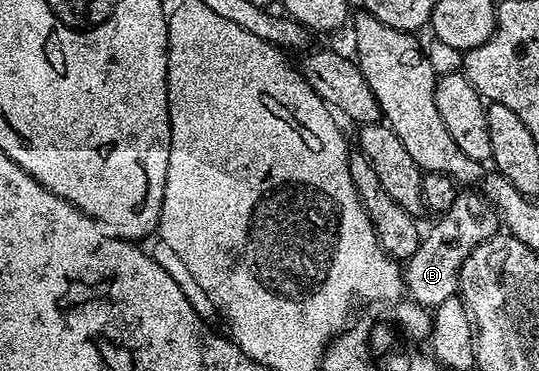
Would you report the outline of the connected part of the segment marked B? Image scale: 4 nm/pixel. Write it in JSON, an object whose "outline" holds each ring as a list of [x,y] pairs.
{"outline":[[[462,191],[455,194],[452,207],[441,214],[437,221],[419,240],[413,255],[404,265],[404,289],[409,300],[425,309],[433,309],[457,294],[458,275],[464,259],[482,242],[500,231],[498,215],[489,201],[479,192]]]}

